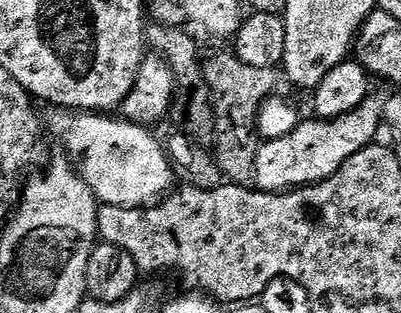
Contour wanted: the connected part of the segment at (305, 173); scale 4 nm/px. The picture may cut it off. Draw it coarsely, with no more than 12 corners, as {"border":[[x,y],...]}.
{"border":[[380,101],[304,119],[263,140],[253,184],[290,192],[327,180],[376,143]]}

